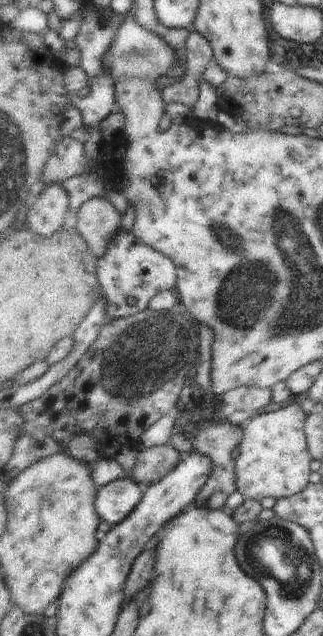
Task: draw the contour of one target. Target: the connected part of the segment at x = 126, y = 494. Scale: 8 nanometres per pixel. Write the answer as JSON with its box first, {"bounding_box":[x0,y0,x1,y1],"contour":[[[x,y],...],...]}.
{"bounding_box":[99,475,145,526],"contour":[[[131,475],[115,479],[102,486],[99,492],[99,515],[115,526],[122,524],[142,504],[145,492]]]}

